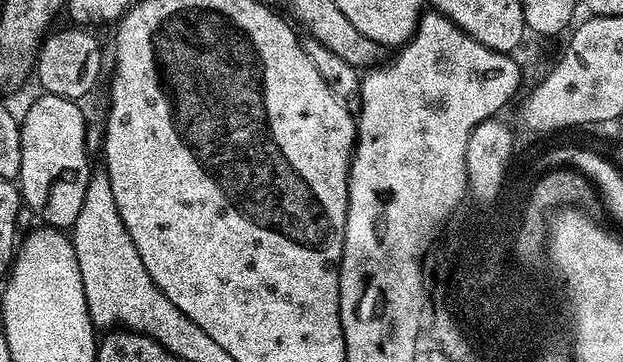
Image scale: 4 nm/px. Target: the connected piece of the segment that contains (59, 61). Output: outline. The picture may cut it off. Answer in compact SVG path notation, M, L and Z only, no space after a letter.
M67 25L64 31L52 30L40 43L33 75L46 94L83 101L98 85L99 74L103 71L103 51L87 31L90 30L79 25Z

